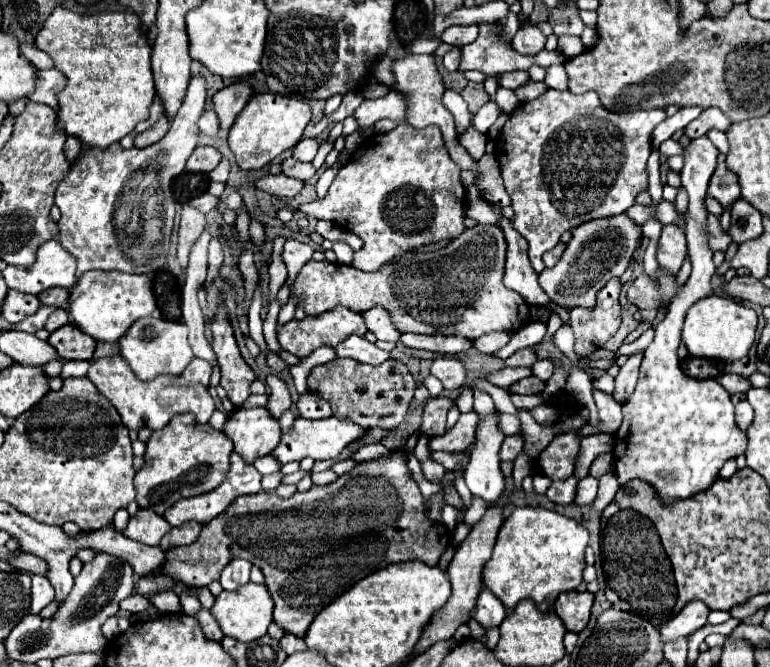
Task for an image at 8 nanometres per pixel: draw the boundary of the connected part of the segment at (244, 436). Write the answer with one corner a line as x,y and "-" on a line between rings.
237,408
227,418
223,432
233,440
235,452
247,464
271,454
281,440
279,422
267,408

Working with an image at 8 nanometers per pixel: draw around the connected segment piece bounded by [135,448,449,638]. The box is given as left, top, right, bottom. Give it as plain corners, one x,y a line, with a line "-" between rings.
401,448
393,450
391,454
399,456
361,462
351,472
341,474
337,482
331,482
327,486
311,486
307,492
297,492
289,498
281,498
273,492
257,492
251,496
235,498
223,514
203,526
195,544
169,550
161,572
157,572
155,576
139,578
135,592
141,596
149,596
155,592
171,590
175,582
183,582
185,586
195,588
209,586
213,580
219,580
221,570
233,558
247,558
265,574
269,594
275,602
275,622
285,632
303,638
315,614
319,614
341,592
347,592
361,578
377,572
379,568
395,564
395,560
421,560
433,566
439,562
443,550
449,546
449,534
445,526
433,524
425,518
421,490
407,466
407,452

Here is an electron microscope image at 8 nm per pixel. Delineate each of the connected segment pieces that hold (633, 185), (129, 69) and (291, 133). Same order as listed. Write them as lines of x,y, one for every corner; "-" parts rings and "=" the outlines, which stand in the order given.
547,90
539,98
519,104
509,114
501,130
501,138
497,140
497,160
507,194
511,196
511,208
515,210
511,222
527,240
529,258
537,274
545,270
541,260
543,252
551,250
563,232
573,230
593,218
625,212
635,204
637,194
647,190
647,158
653,150
651,132
665,118
665,110
635,110
615,114
601,106
595,92
571,94
569,90
=
59,6
39,30
35,46
47,52
53,58
55,68
67,78
65,88
59,92
57,110
59,130
63,130
67,136
77,136
89,148
109,148
123,136
131,134
139,122
149,118
149,106
155,96
155,84
149,66
151,46
147,42
147,36
141,32
137,14
101,12
93,16
81,16
=
275,92
253,94
247,106
237,116
233,128
229,130
229,146
231,146
231,152
235,154
239,168
241,170
263,168
273,158
293,148
301,140
309,120
311,120
311,108
303,100
275,94

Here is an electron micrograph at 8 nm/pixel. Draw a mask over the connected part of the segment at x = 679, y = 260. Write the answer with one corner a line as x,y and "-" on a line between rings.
663,226
661,238
659,238
659,248
657,248
657,260
665,274
677,274
687,258
687,241
685,232
675,226

